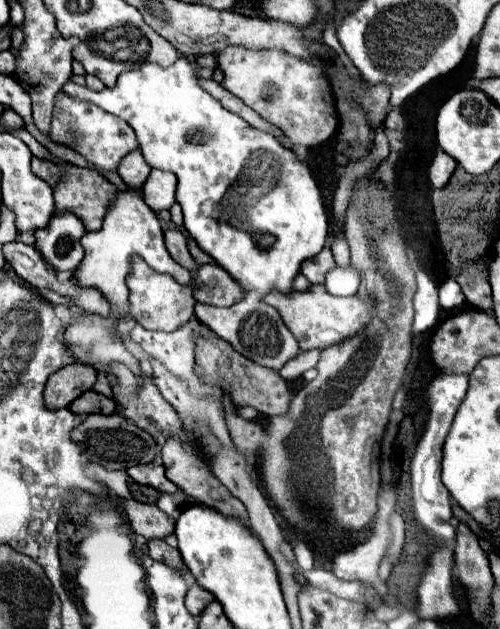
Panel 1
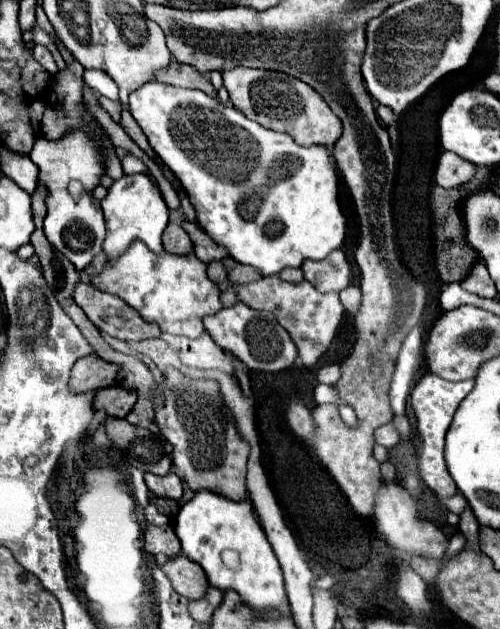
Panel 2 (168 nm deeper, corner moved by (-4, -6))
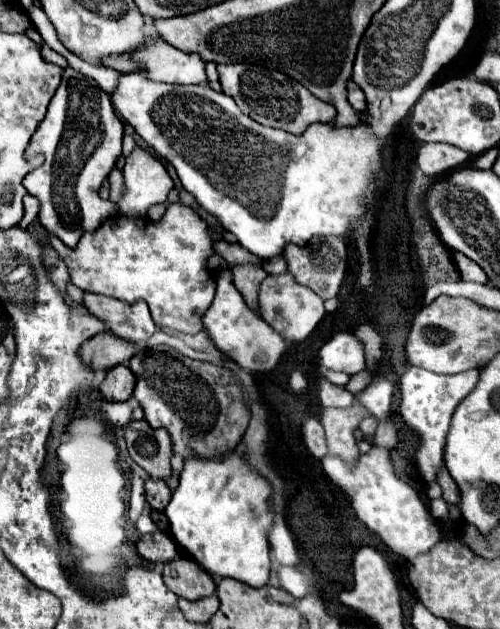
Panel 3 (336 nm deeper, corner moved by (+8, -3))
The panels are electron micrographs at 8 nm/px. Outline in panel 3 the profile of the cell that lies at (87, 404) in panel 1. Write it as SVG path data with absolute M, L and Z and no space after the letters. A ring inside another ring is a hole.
M118 365L108 369L106 379L100 385L100 391L108 401L126 401L134 391L134 383L134 373L126 365Z

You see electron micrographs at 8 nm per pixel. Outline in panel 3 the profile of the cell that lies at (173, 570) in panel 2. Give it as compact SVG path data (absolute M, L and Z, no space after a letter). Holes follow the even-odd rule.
M172 559L164 563L164 583L178 597L190 601L216 595L214 579L192 559Z

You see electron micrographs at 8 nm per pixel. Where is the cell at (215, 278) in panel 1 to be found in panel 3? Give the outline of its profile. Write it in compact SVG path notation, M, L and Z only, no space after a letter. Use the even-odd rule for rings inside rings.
M290 273L268 275L262 281L258 301L260 301L260 313L266 319L266 323L272 325L286 341L290 339L292 343L304 341L314 331L314 327L320 323L320 319L326 315L324 301L312 289L298 285Z

